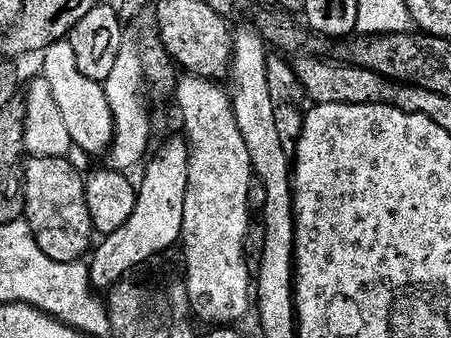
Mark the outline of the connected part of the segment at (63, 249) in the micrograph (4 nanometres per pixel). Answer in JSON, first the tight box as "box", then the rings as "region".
{"box":[24,157,96,263],"region":[[[30,157],[24,165],[26,175],[24,220],[30,226],[40,251],[44,251],[44,255],[48,255],[48,259],[56,263],[81,262],[91,252],[92,242],[96,237],[92,217],[88,215],[86,177],[78,174],[78,169],[72,162],[73,160],[64,157],[56,159]]]}

